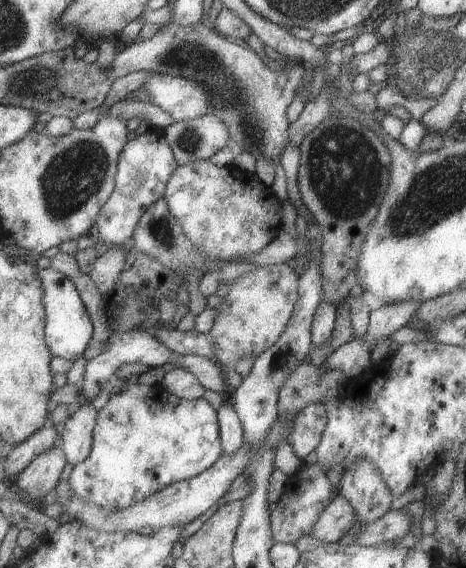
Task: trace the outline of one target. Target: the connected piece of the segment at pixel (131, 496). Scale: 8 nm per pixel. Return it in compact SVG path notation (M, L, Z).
M127 381L119 393L110 395L106 404L96 410L89 455L73 466L68 477L69 489L75 497L83 499L83 503L87 501L105 511L119 511L159 493L172 483L195 477L211 467L221 455L216 409L205 399L183 400L169 391L158 393L151 385Z

